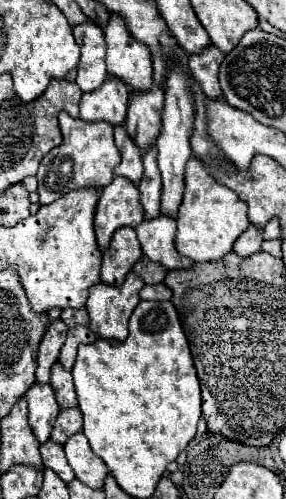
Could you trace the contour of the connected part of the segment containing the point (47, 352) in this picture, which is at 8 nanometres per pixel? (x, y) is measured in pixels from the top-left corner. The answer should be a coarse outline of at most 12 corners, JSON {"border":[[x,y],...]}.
{"border":[[55,321],[41,339],[37,383],[49,383],[67,325]]}

